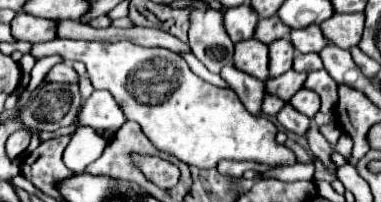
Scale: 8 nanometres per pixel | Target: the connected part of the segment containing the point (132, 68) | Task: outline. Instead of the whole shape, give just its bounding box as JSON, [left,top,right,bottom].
[32,38,296,168]

